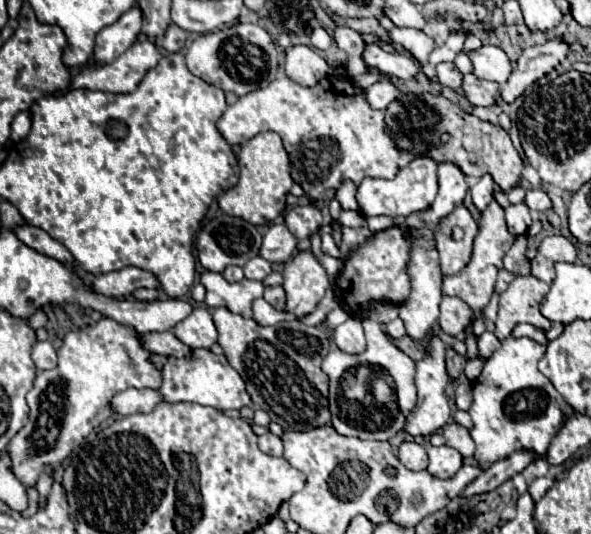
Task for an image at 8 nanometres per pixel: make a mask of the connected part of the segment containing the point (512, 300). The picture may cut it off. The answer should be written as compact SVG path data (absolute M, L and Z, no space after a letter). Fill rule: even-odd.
M518 276L508 288L500 294L498 302L498 320L496 320L496 338L504 340L510 336L516 324L528 322L544 332L552 328L552 324L540 314L540 302L548 294L550 286L534 276Z

